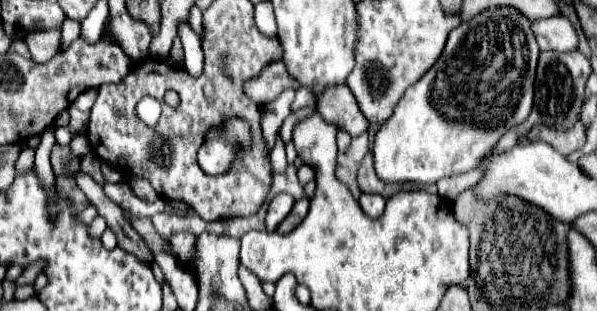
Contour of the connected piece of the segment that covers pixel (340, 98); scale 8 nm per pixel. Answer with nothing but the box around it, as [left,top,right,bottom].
[316,85,368,137]

